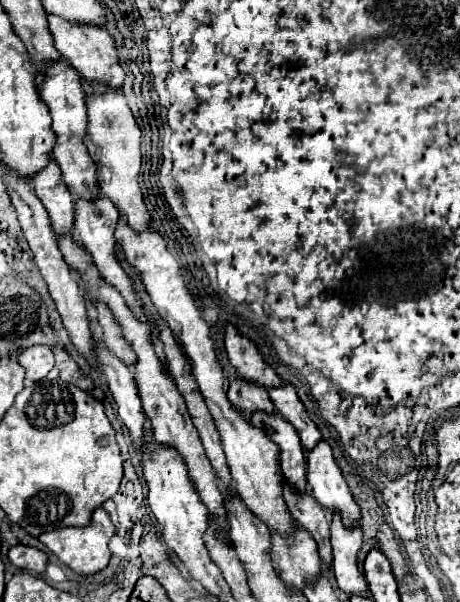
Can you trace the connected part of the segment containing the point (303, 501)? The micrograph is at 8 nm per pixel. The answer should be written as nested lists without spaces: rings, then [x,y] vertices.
[[[283,484],[283,496],[291,510],[291,516],[311,534],[311,538],[319,546],[321,560],[331,568],[331,538],[329,538],[329,518],[327,512],[311,498],[311,496],[297,496],[287,484]]]

